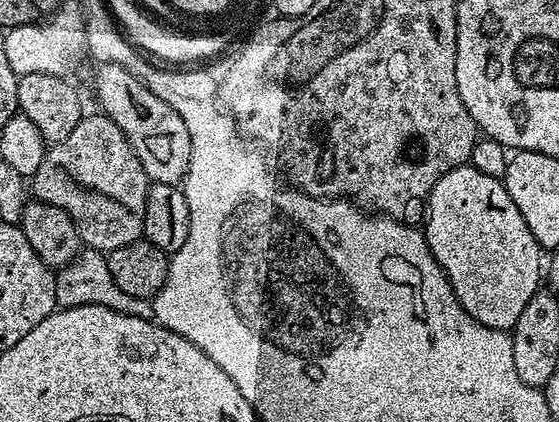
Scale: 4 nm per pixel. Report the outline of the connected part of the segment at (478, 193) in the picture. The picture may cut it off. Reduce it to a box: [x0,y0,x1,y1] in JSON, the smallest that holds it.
[423,164,543,331]

